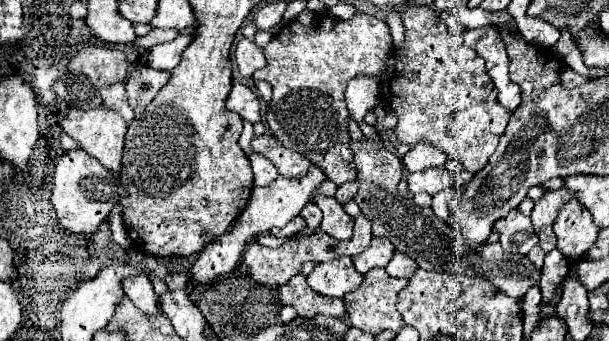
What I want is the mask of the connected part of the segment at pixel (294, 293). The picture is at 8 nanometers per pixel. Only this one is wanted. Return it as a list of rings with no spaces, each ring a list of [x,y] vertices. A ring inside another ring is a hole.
[[[296,274],[290,278],[288,284],[278,288],[278,296],[282,306],[292,306],[300,318],[314,318],[314,316],[332,316],[338,320],[346,318],[344,300],[342,298],[326,298],[314,292],[304,274]]]

